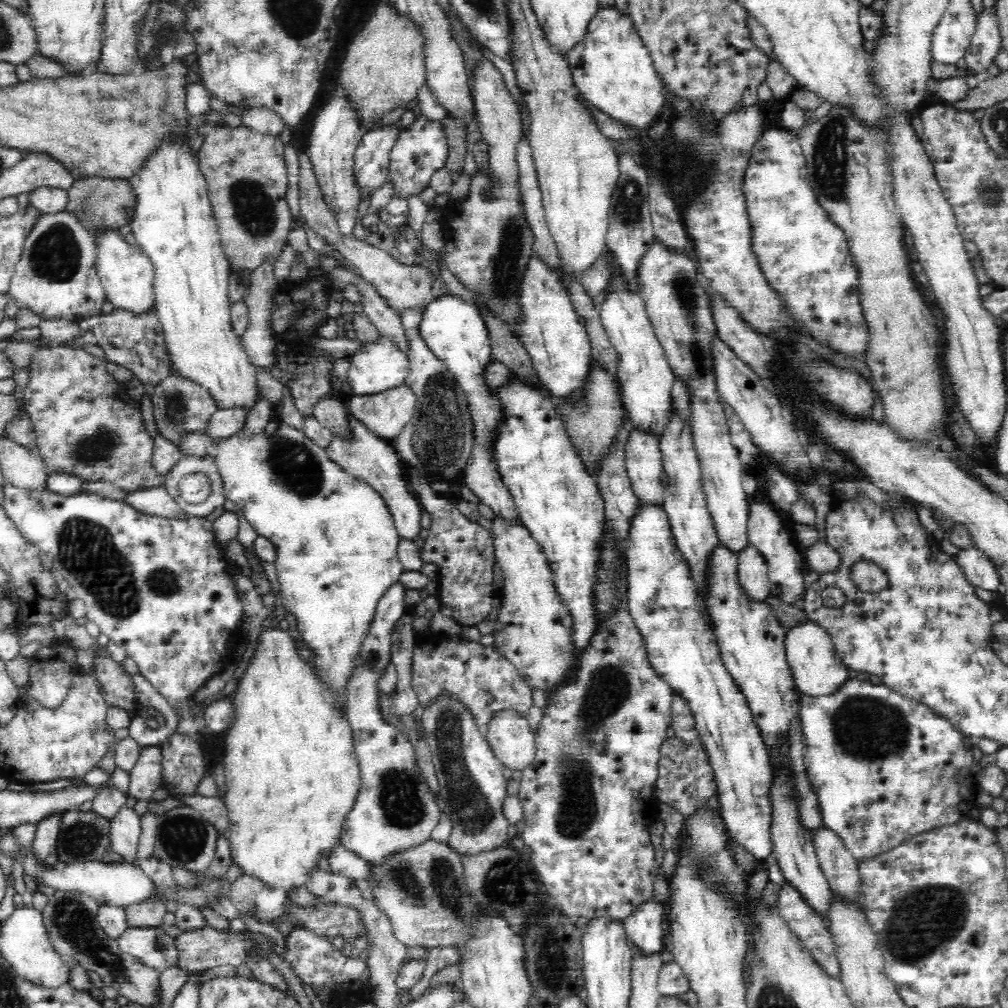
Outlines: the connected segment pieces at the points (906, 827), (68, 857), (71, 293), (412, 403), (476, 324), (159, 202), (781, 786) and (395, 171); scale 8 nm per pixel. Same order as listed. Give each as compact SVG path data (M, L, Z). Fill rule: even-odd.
M857 678L846 680L832 694L808 697L806 694L800 693L800 697L800 722L802 723L802 731L804 731L804 743L806 743L807 750L806 762L808 762L808 772L806 773L810 777L810 783L814 787L814 791L818 793L818 803L820 803L824 826L842 839L844 846L853 854L856 860L870 860L879 854L894 850L903 841L910 840L917 834L922 834L941 826L952 825L955 822L960 822L962 818L970 817L970 811L977 804L975 794L979 788L979 784L976 780L974 781L975 775L970 771L970 766L973 763L973 745L969 736L954 728L946 718L936 714L928 705L913 698L908 698L898 693L898 691L890 689L883 683L872 684L869 681L858 680Z
M68 810L62 816L57 853L62 862L94 859L98 862L119 863L124 857L112 849L111 822L94 812Z
M66 211L43 214L24 242L20 262L16 264L9 284L9 295L20 309L31 310L34 314L46 319L62 318L62 320L78 322L90 316L100 316L103 314L102 306L107 296L96 271L96 258L98 258L96 235L82 226L74 215Z
M405 382L374 394L352 395L349 398L353 417L389 442L398 437L413 418L416 406L416 393Z
M458 295L442 296L424 306L420 335L430 350L445 362L445 367L453 374L455 382L462 389L468 403L468 413L472 417L474 444L468 455L468 462L462 470L464 485L478 496L481 504L489 506L498 517L519 519L512 495L502 481L498 471L495 445L506 425L507 412L497 391L492 390L486 379L486 368L492 362L492 343L484 319L478 307L469 304Z
M187 124L186 127L183 128L183 133L180 129L173 133L168 133L165 137L162 137L161 141L149 152L149 155L137 168L137 171L130 178L127 178L127 185L134 195L134 201L136 201L136 206L131 214L129 227L131 228L131 234L133 234L137 240L138 247L142 249L143 252L150 257L150 261L154 263L154 305L156 305L156 313L158 313L158 317L160 317L160 325L162 325L162 329L164 329L164 342L166 343L166 347L168 347L168 355L170 355L172 370L178 371L178 373L194 381L198 381L200 385L206 387L217 401L219 410L222 410L222 408L232 408L232 406L253 407L258 392L257 371L247 358L247 354L241 343L241 338L233 331L231 322L232 302L230 302L228 298L229 274L231 268L229 267L226 255L221 247L221 238L218 234L218 223L216 222L216 218L214 218L213 207L209 200L206 179L200 170L199 158L198 156L196 157L196 152L192 150L192 144L190 144L190 142L193 142L193 140L190 138L192 138L192 134L190 134L190 128L187 127Z
M778 770L778 776L773 774L772 780L772 843L774 843L773 854L778 861L778 866L782 870L785 883L788 883L792 889L796 889L796 893L800 894L802 901L810 906L810 909L822 918L824 923L829 926L830 910L833 906L833 891L829 886L828 880L825 878L820 867L820 861L816 856L816 847L811 832L807 832L799 825L797 812L791 798L789 798L789 778L787 778L787 770Z
M421 115L407 128L402 127L389 156L389 176L394 181L394 197L407 199L424 191L431 176L445 166L448 153L447 134L441 122L430 122Z

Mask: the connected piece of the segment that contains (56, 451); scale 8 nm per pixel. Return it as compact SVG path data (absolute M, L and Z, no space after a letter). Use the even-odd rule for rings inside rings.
M42 346L29 358L29 382L23 390L23 406L29 413L36 436L36 449L47 474L66 474L82 482L107 481L126 493L164 486L165 478L152 466L154 440L146 428L141 402L126 398L127 390L107 371L100 353L86 347Z

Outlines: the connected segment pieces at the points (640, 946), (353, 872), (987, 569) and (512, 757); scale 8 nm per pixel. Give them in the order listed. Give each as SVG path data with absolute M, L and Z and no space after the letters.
M652 900L623 922L626 938L632 940L636 946L635 951L640 955L650 956L664 952L662 926L665 915L665 905Z
M336 844L327 854L327 860L333 873L354 881L368 881L368 863L358 854L350 852L344 845Z
M975 546L959 549L955 556L956 562L968 582L973 587L978 586L984 590L996 592L1000 582L999 576L994 563L986 556L986 553Z
M494 711L484 730L494 755L511 770L522 770L534 758L534 731L520 711Z

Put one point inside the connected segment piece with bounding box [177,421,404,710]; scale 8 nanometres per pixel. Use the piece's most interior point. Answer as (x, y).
(336, 544)

